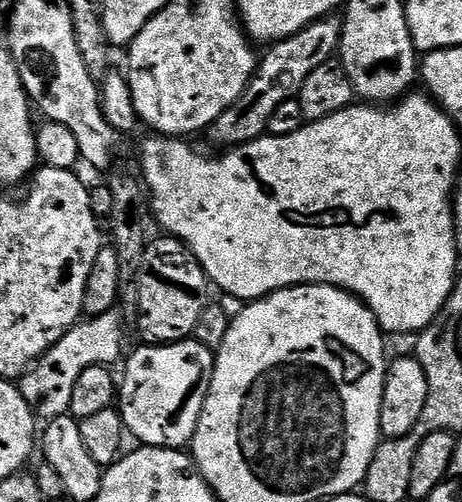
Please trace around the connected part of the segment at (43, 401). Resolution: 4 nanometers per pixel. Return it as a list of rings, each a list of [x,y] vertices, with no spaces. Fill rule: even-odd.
[[[111,309],[105,314],[77,322],[66,332],[66,336],[62,336],[62,340],[58,340],[58,344],[50,347],[19,379],[20,395],[24,397],[37,419],[65,417],[70,408],[70,395],[74,393],[74,383],[78,381],[78,376],[82,376],[86,368],[111,367],[112,362],[121,361],[120,349],[124,346],[124,326],[116,313],[115,309]]]

